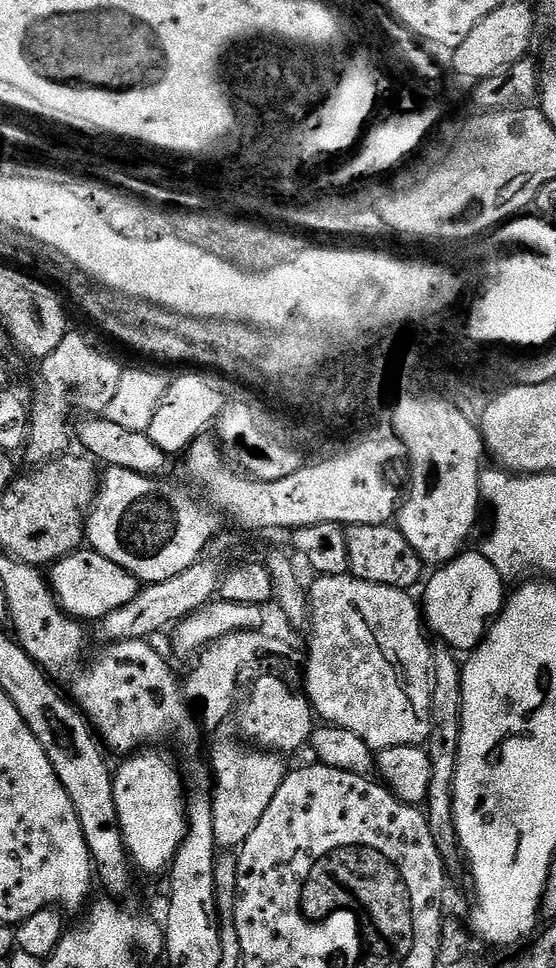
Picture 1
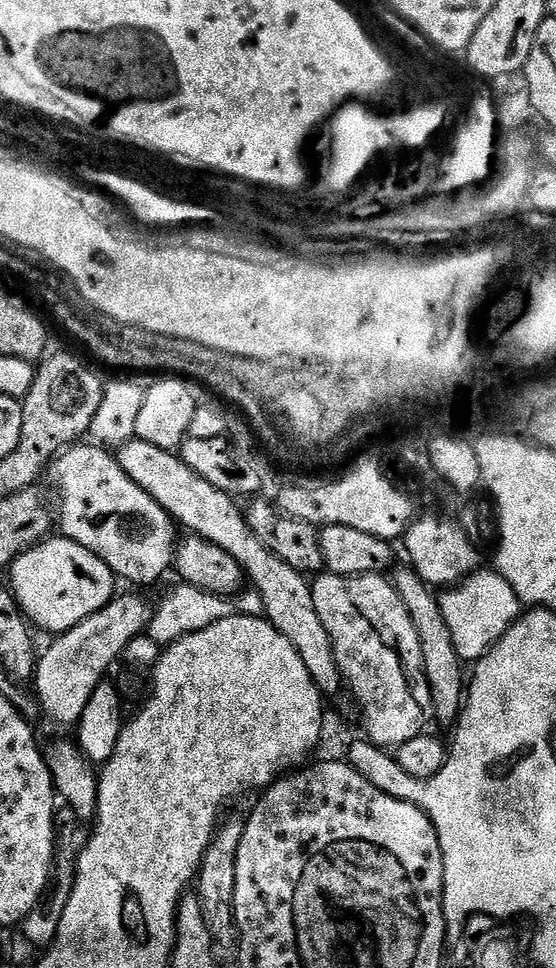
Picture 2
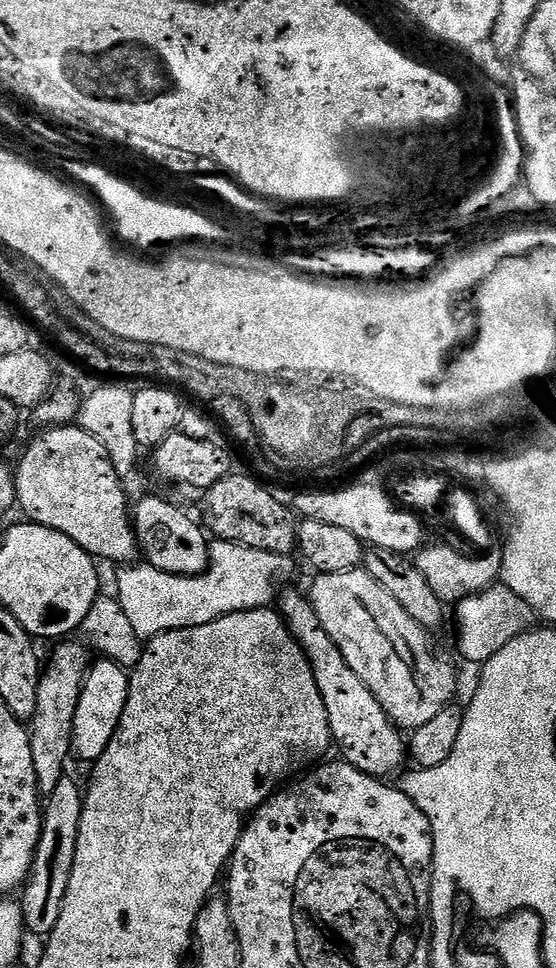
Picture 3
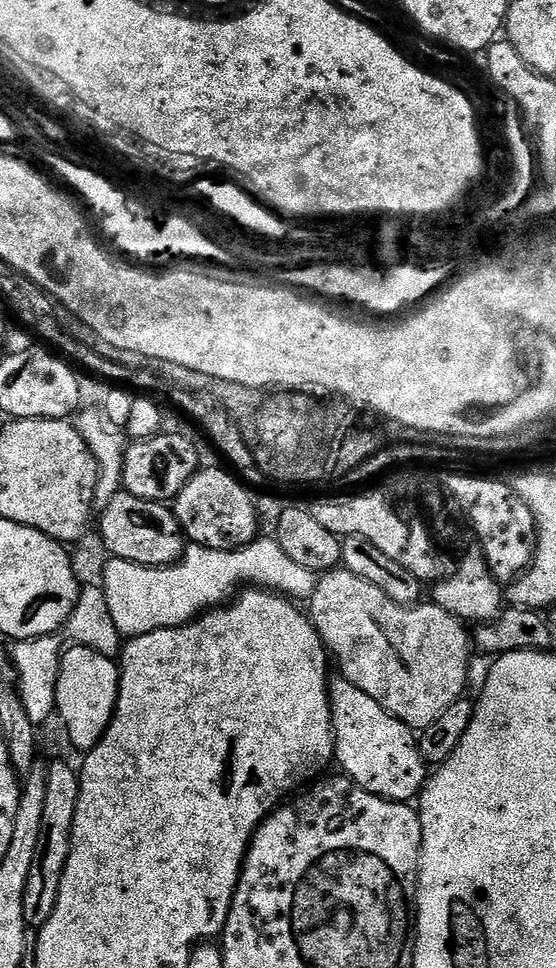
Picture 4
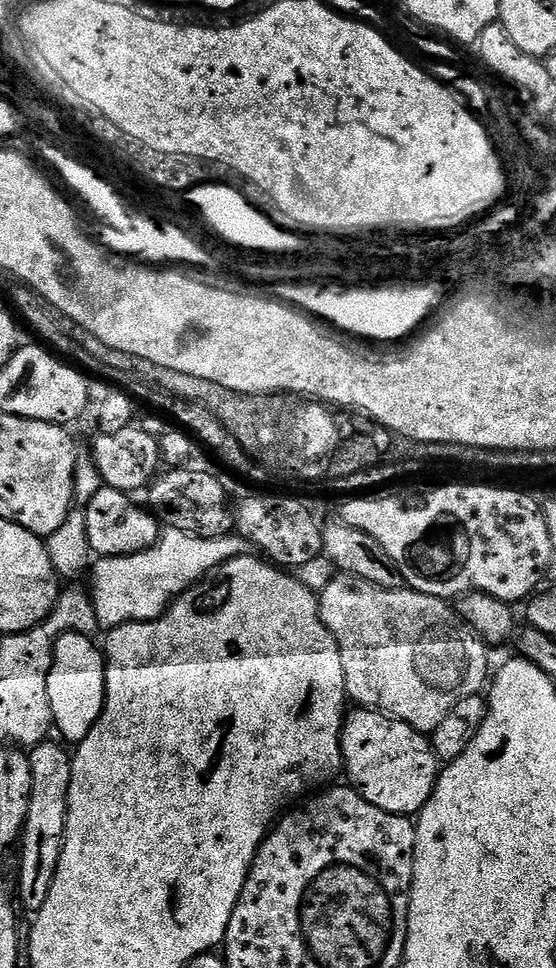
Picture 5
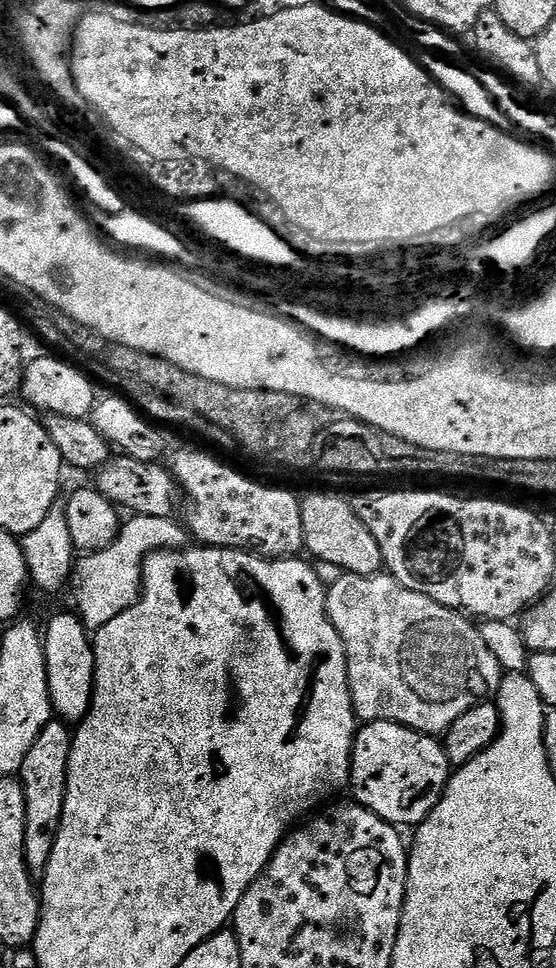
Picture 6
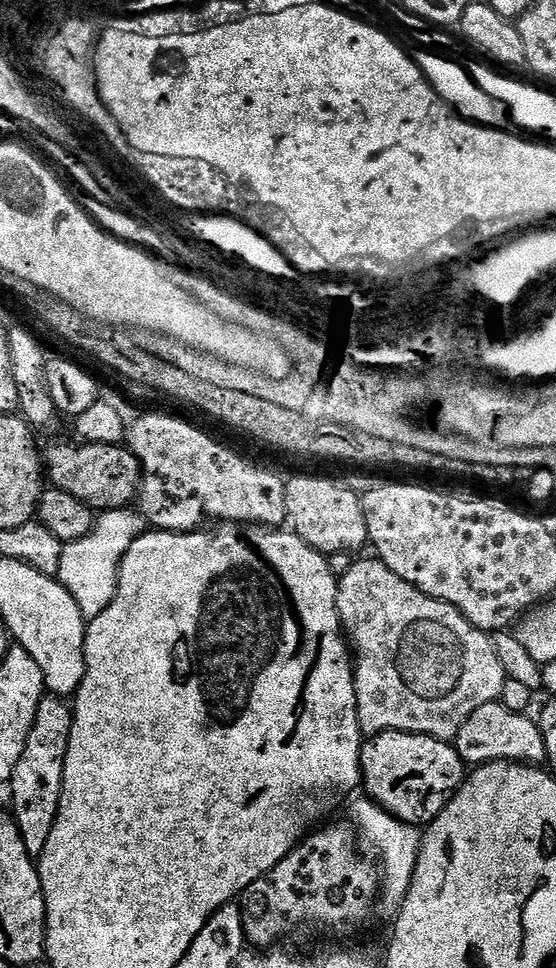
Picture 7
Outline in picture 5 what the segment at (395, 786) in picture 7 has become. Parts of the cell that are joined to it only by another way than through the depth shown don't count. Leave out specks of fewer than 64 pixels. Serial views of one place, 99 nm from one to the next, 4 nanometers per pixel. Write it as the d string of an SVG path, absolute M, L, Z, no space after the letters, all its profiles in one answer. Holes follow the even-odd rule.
M356 706L345 715L340 745L344 755L343 771L346 776L348 772L351 787L363 800L378 806L378 810L409 818L424 809L442 767L425 733L415 732L412 725L393 720L383 712Z

